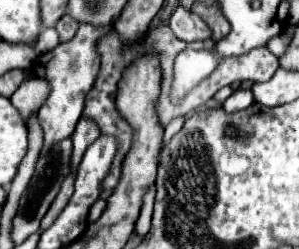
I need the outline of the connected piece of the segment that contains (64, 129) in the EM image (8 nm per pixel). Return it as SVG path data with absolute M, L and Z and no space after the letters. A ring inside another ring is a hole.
M80 24L76 36L70 42L60 44L52 52L46 52L46 54L36 58L34 74L38 78L50 80L50 88L52 88L48 100L38 110L38 122L40 122L42 130L44 130L44 146L40 150L40 156L46 154L46 150L50 150L56 142L72 136L72 132L74 132L74 128L78 124L78 118L82 114L84 96L92 88L96 70L100 66L100 58L96 54L96 40L102 34L106 34L108 30L110 28L94 28L90 24Z

